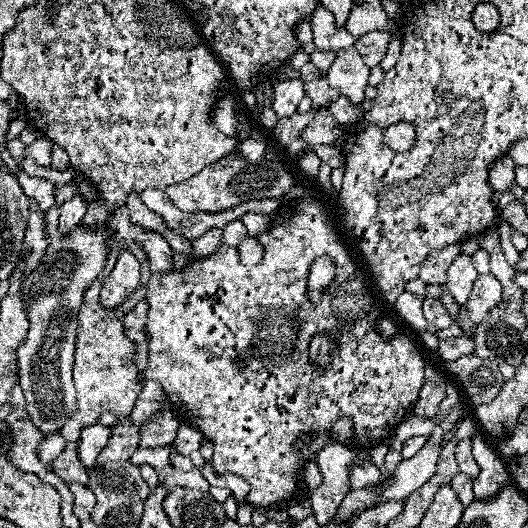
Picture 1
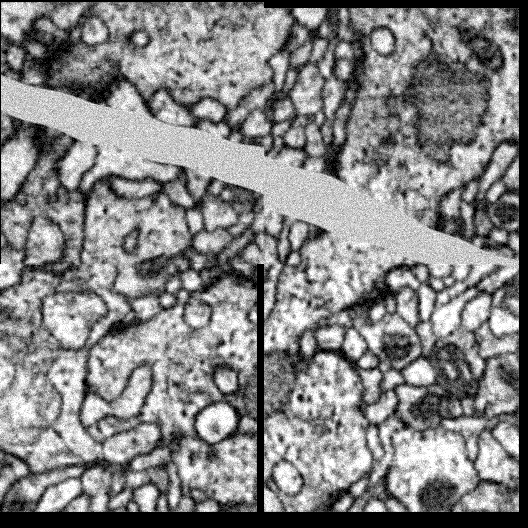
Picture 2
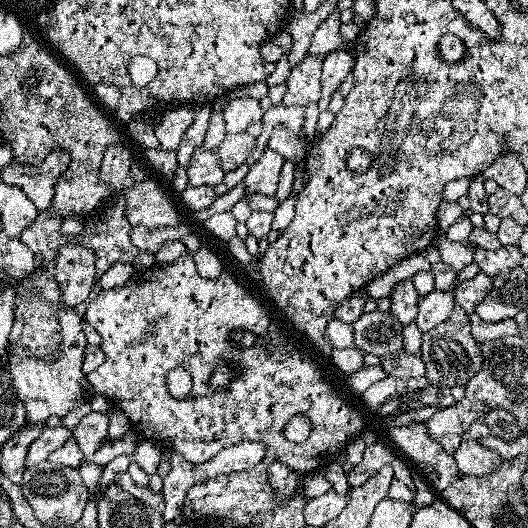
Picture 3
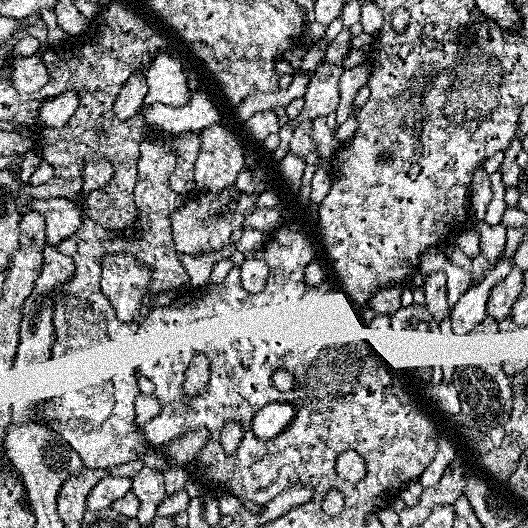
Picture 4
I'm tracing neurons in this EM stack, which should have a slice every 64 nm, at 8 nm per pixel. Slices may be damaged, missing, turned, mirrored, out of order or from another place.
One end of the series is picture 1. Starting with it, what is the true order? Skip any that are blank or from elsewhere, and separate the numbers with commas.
1, 3, 4, 2

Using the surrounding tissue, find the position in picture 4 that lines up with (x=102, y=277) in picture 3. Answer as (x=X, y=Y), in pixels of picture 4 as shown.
(x=150, y=297)

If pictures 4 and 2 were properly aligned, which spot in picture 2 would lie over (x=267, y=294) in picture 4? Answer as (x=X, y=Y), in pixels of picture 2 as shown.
(x=210, y=332)

